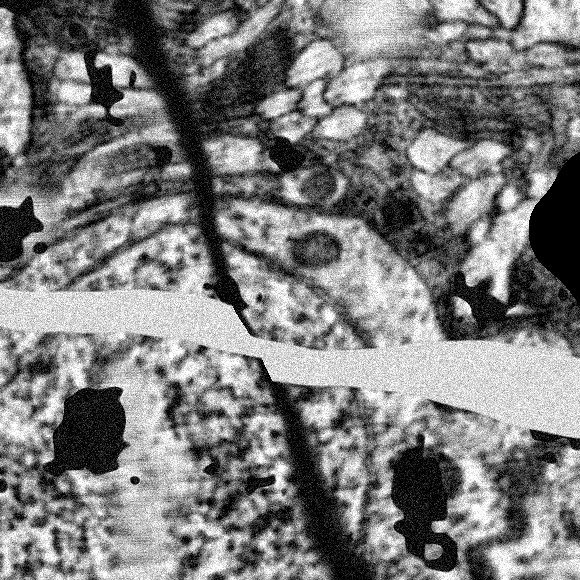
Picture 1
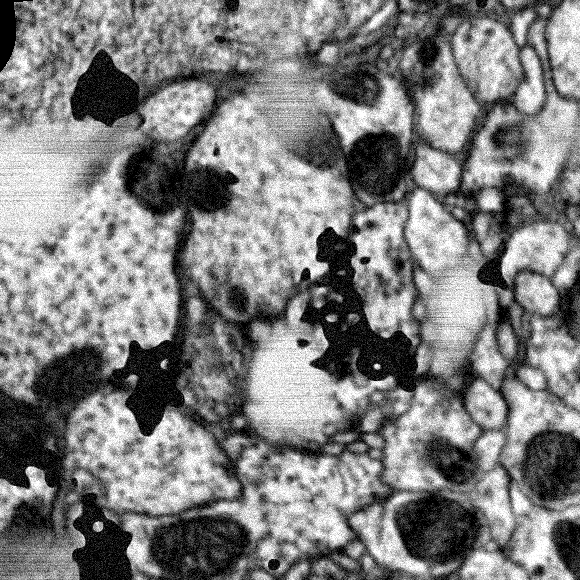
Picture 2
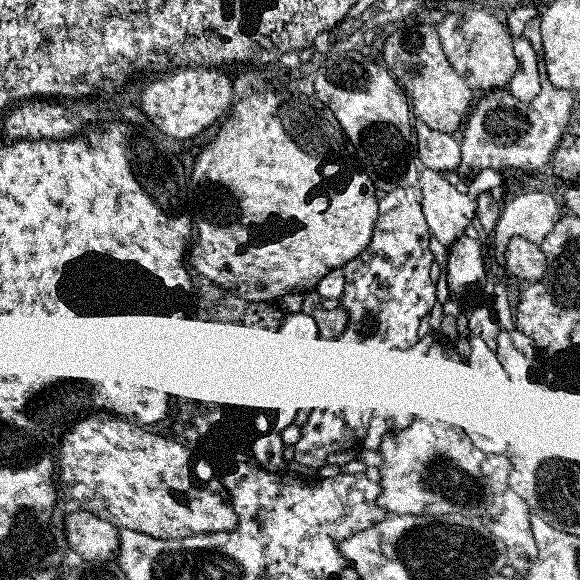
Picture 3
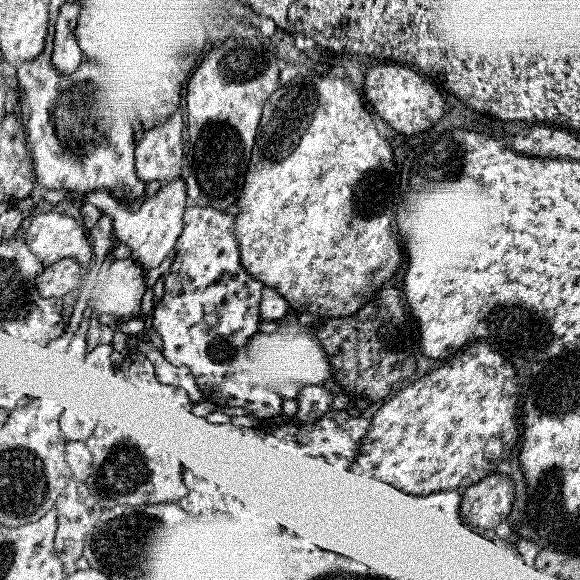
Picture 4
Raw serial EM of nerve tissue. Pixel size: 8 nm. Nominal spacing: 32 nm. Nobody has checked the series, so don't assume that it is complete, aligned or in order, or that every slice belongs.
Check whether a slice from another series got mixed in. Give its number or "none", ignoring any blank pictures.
1

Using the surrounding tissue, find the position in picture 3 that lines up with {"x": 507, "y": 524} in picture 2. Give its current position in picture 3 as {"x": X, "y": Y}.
{"x": 527, "y": 550}

